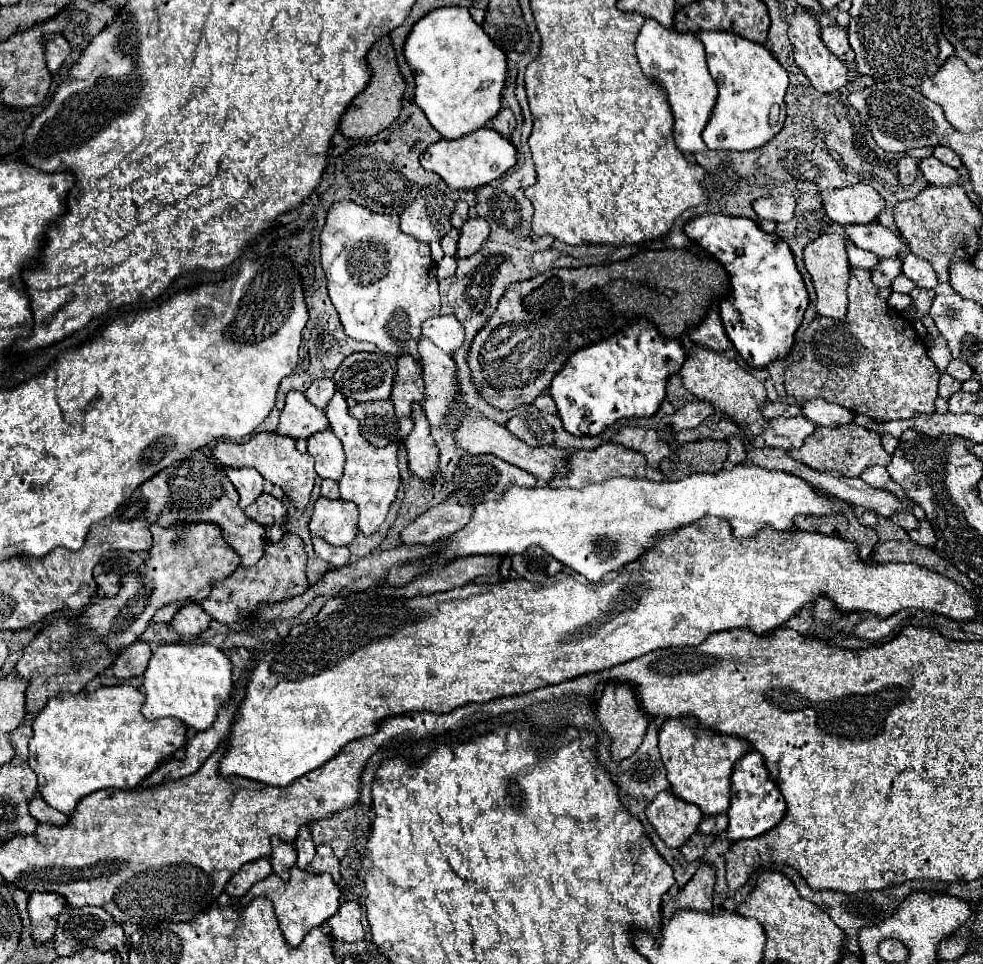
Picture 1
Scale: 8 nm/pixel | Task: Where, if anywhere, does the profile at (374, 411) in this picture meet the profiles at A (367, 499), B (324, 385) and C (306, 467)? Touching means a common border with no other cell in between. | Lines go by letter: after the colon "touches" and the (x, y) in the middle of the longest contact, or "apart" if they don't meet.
A: touches (364, 437)
B: apart
C: apart

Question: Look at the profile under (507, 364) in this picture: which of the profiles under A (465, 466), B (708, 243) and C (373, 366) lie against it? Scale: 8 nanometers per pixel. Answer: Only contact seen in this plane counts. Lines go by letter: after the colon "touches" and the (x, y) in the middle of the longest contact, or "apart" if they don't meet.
A: apart
B: touches (727, 273)
C: apart

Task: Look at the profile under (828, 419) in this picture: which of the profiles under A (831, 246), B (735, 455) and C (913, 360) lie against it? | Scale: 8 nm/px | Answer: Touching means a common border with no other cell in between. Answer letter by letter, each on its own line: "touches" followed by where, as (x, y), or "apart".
A: apart
B: apart
C: touches (831, 402)

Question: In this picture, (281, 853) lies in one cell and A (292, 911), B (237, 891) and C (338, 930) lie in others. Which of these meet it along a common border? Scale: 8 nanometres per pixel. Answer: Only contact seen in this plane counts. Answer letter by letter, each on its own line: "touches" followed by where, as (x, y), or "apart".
A: touches (281, 878)
B: touches (270, 864)
C: apart

